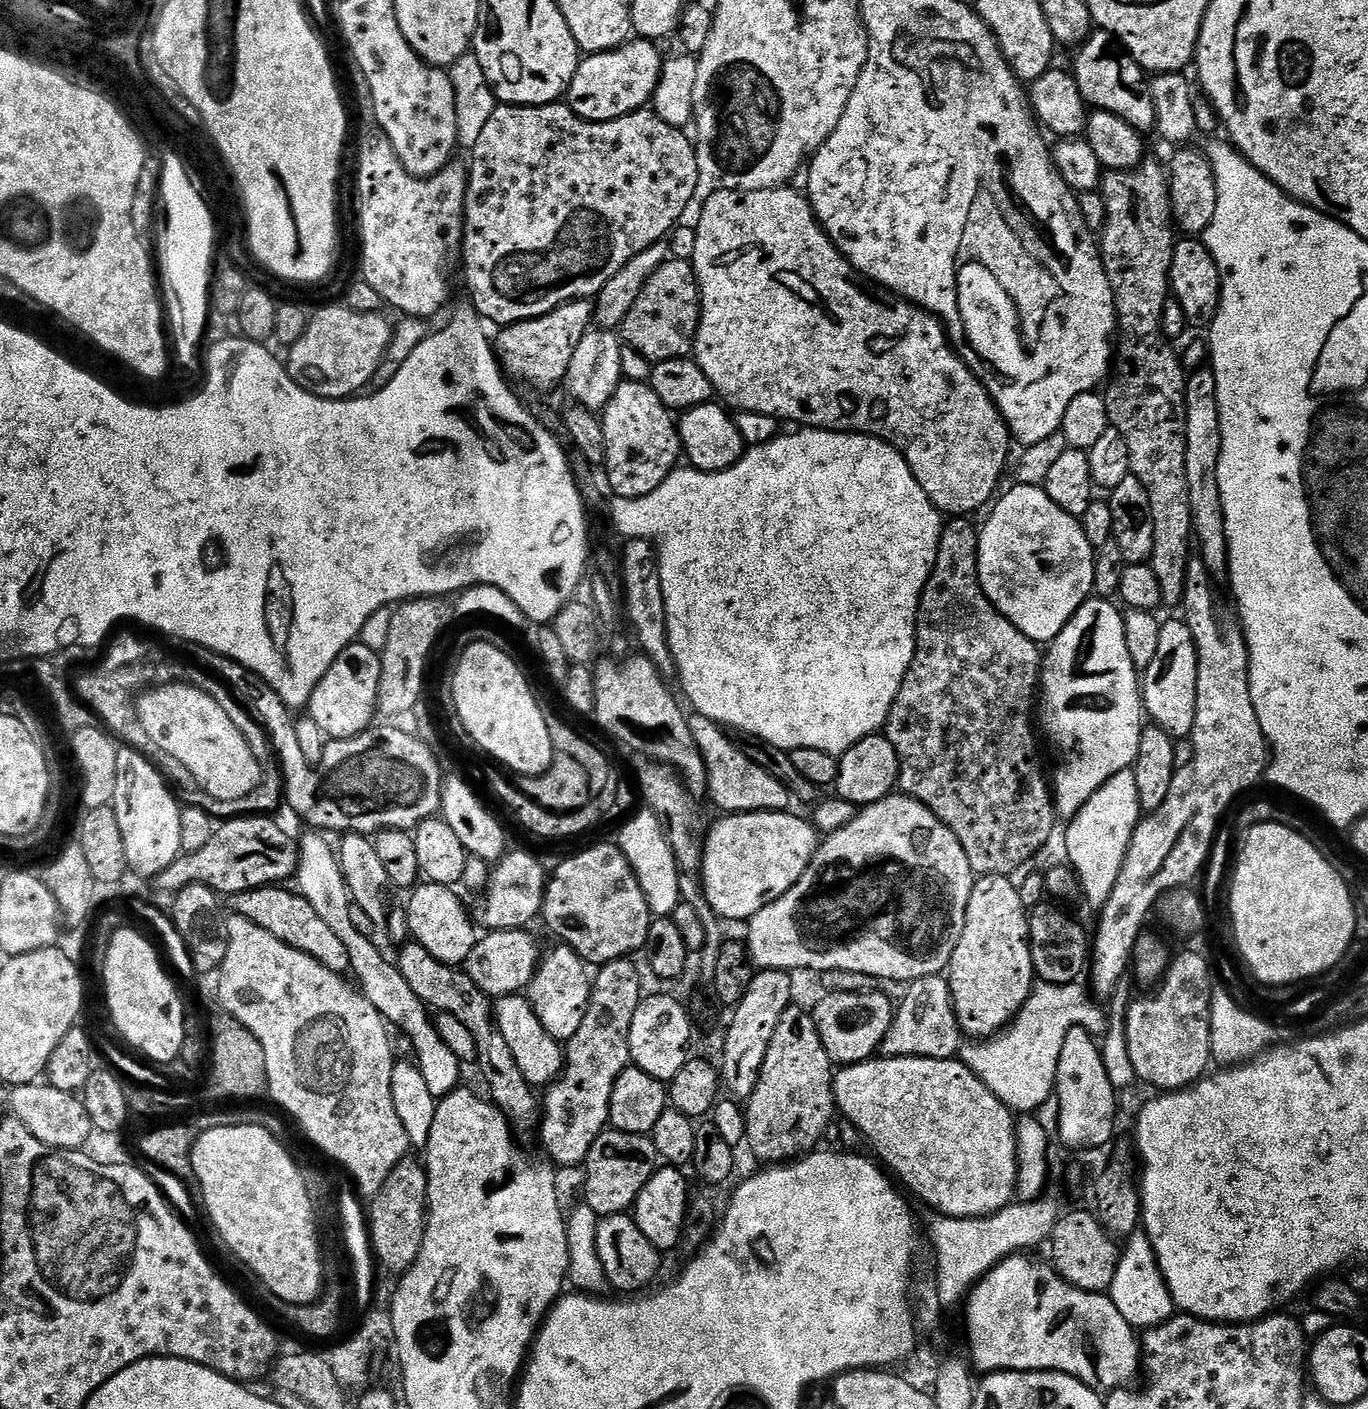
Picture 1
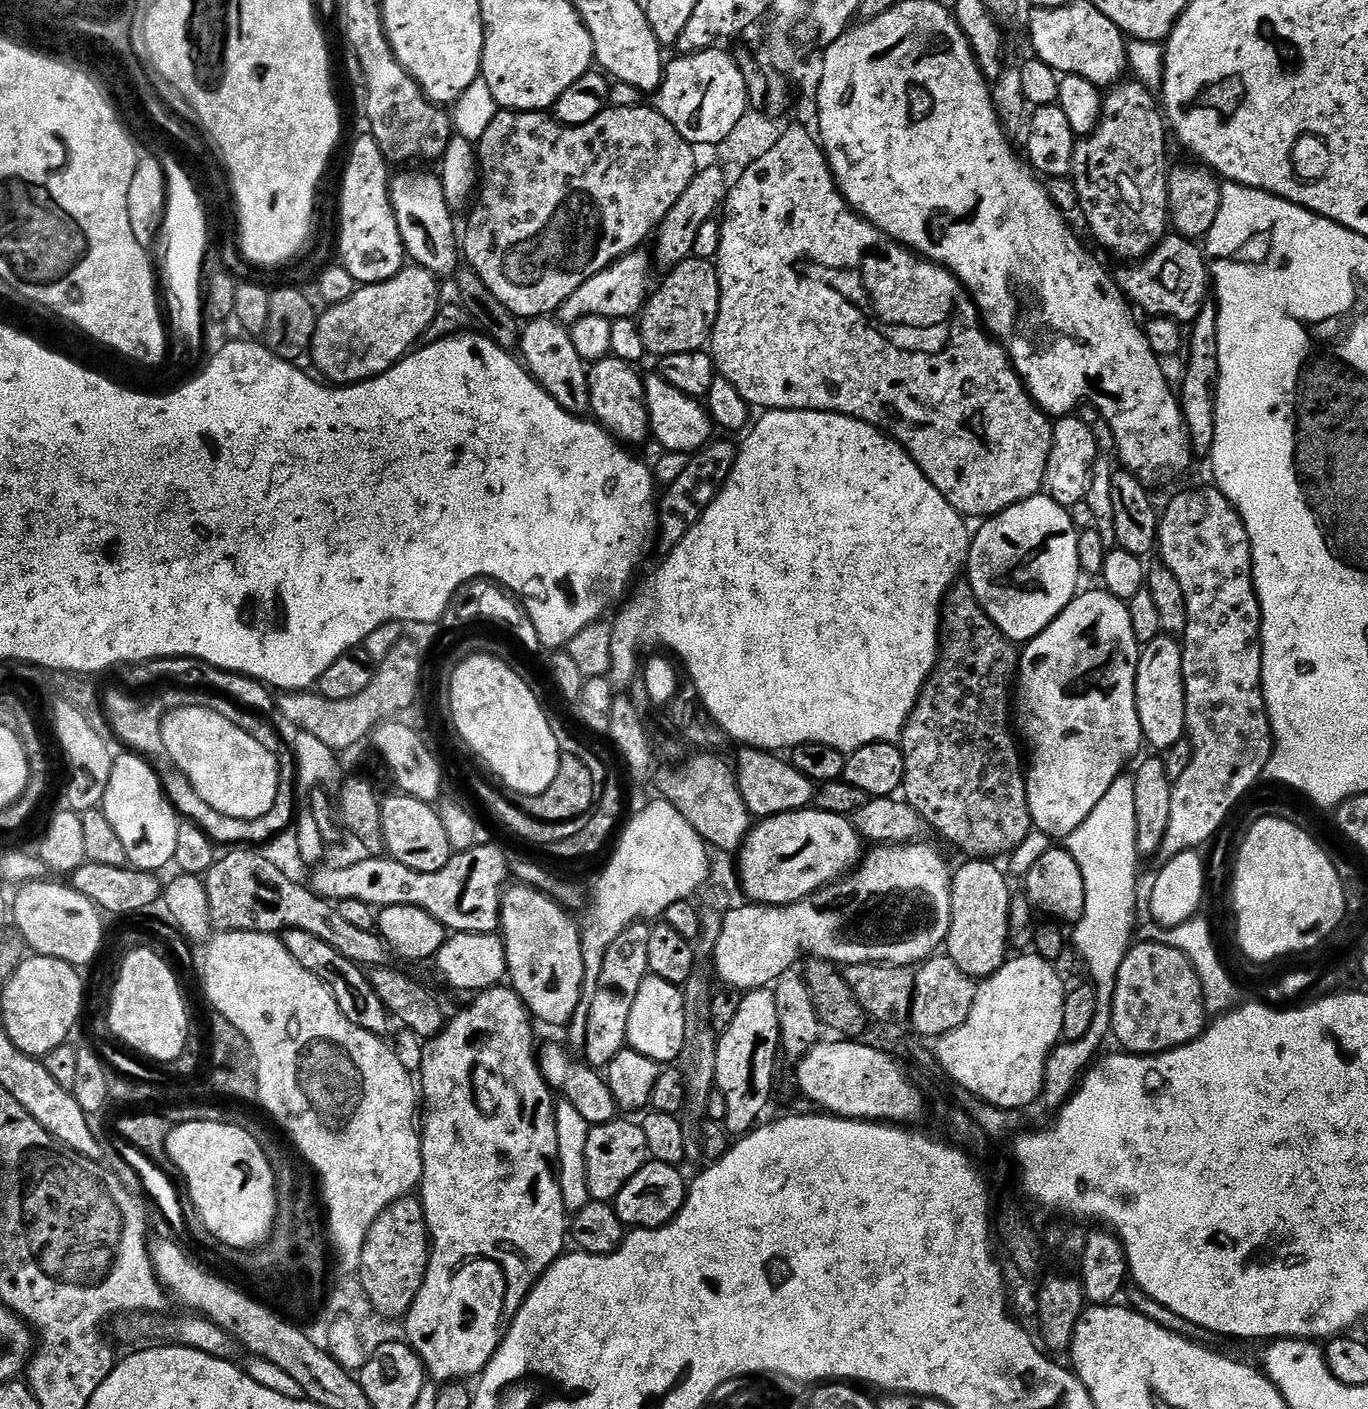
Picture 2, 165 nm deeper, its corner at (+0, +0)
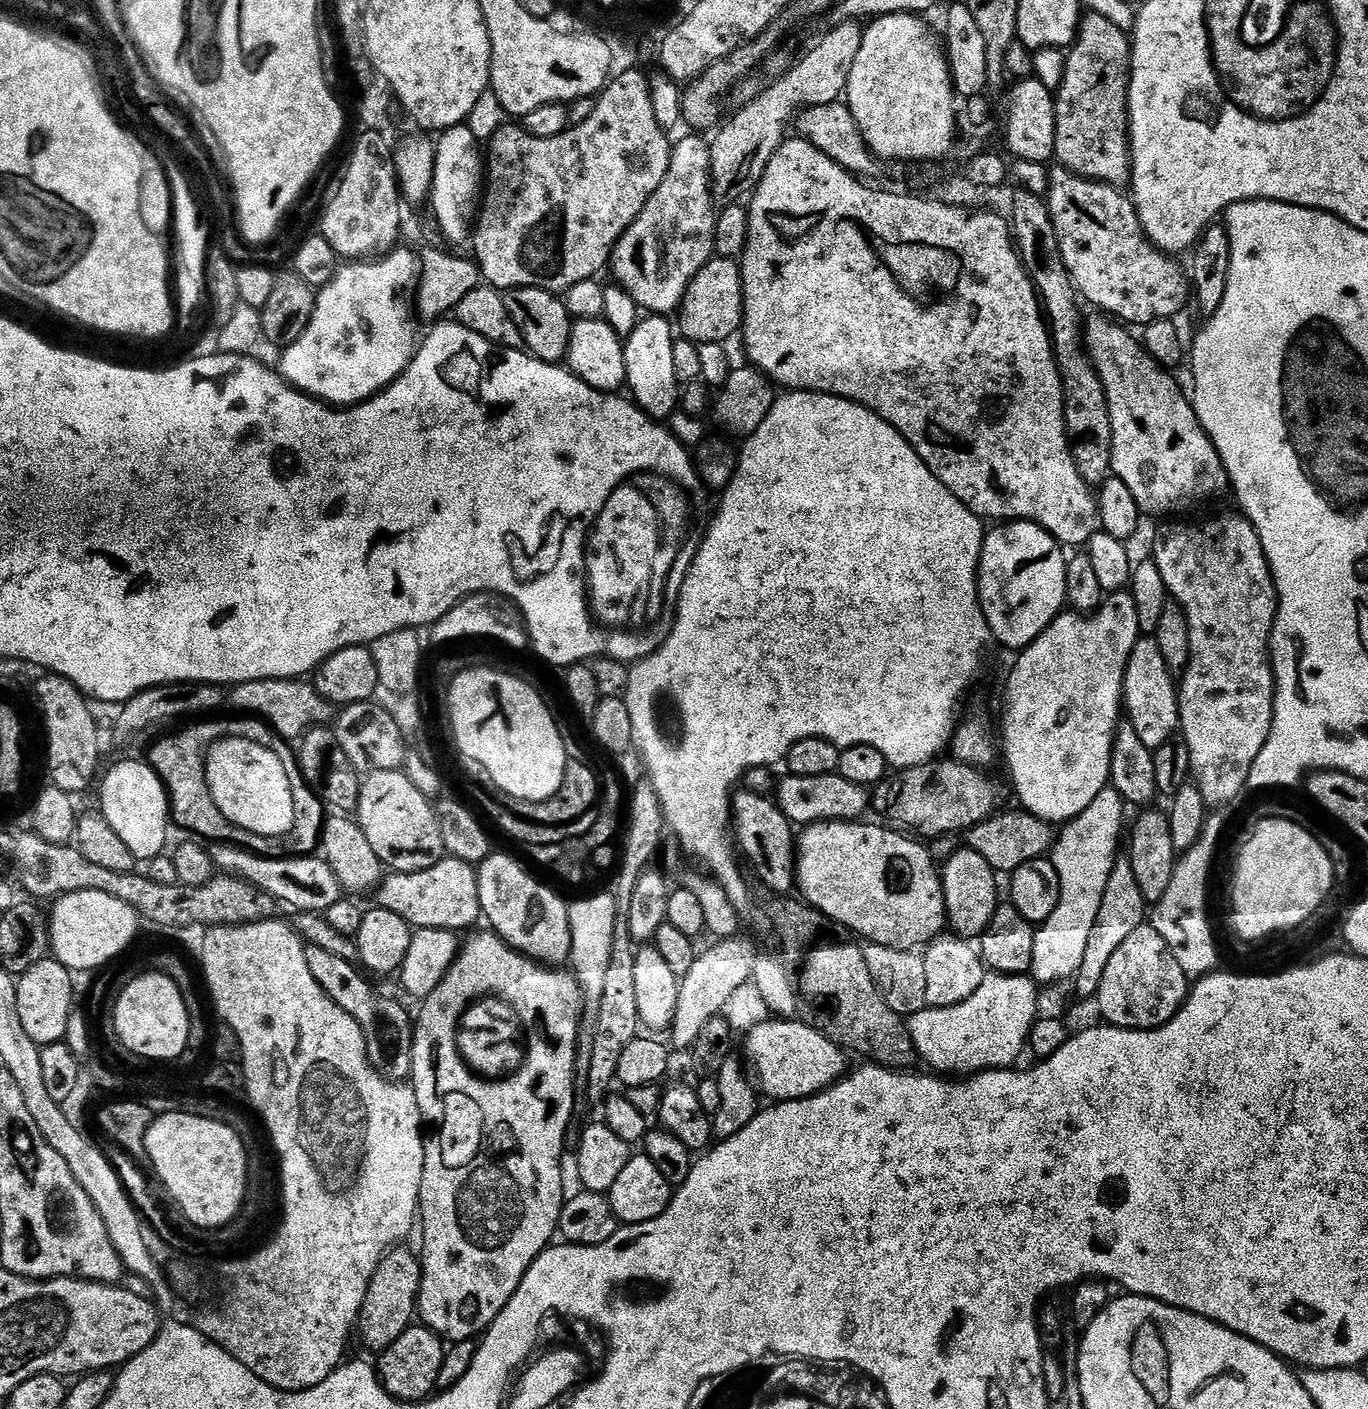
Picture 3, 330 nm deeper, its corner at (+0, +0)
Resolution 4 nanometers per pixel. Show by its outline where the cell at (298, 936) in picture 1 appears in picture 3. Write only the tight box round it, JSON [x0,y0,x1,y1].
[302,947,414,1081]

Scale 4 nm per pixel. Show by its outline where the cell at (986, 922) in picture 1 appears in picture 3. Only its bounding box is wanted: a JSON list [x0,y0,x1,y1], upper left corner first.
[942,846,998,938]

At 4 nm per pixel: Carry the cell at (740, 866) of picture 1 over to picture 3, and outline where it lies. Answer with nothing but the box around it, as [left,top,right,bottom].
[794,820,946,950]

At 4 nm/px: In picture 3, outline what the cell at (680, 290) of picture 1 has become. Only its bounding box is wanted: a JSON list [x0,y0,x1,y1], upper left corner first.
[678,256,744,344]

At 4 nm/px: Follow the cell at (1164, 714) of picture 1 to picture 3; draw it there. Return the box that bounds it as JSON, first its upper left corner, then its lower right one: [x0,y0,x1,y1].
[1122,638,1180,748]

